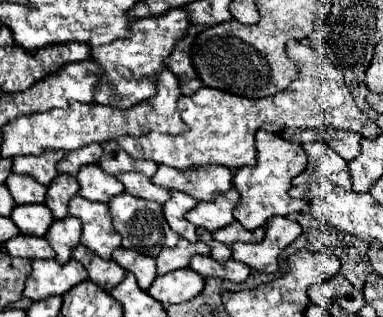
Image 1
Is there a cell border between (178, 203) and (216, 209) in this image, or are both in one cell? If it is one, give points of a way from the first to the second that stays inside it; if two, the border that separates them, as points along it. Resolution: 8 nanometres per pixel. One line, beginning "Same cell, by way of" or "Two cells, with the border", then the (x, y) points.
Two cells, with the border (196, 227), (186, 219), (186, 215), (189, 210), (195, 208), (198, 201)

